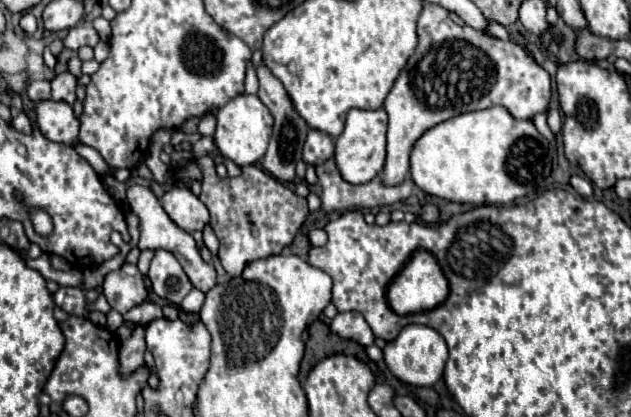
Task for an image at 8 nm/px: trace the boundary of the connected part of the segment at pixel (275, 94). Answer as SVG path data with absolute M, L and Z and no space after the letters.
M264 66L258 68L258 80L260 80L260 88L258 88L258 98L262 100L262 104L270 110L272 118L274 118L274 134L270 138L270 146L262 158L262 168L272 174L276 180L280 182L294 182L296 180L296 162L302 158L302 142L306 140L308 134L308 126L306 122L294 112L292 102L282 86L282 82L278 82L278 78L274 78L270 74L270 70L266 70Z

